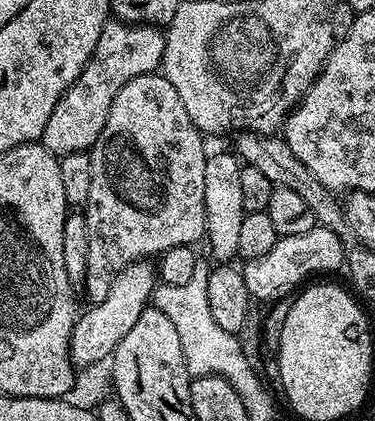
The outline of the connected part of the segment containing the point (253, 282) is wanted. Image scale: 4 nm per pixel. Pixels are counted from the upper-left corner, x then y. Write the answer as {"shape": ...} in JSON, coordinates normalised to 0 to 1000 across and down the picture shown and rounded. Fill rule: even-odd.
{"shape":[[[845,534],[824,544],[824,553],[747,563],[728,582],[728,591],[707,601],[707,610],[656,618],[643,641],[653,658],[653,686],[664,686],[672,713],[691,717],[693,710],[704,724],[720,724],[736,710],[768,708],[800,675],[832,660],[827,653],[837,644],[893,644],[901,634],[907,641],[917,625],[920,582],[904,570],[899,553]],[[805,663],[819,665],[805,667]]]}

